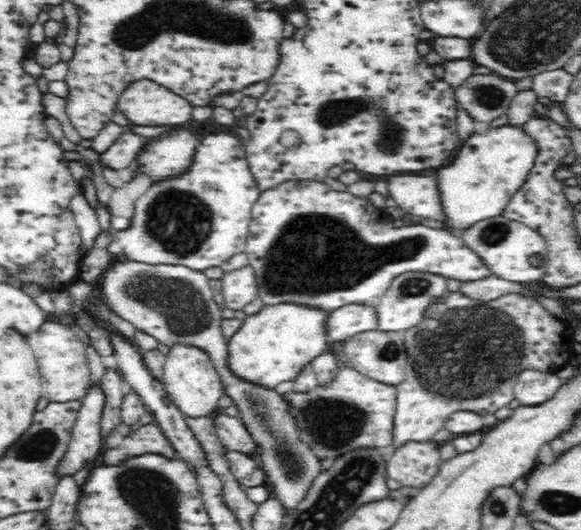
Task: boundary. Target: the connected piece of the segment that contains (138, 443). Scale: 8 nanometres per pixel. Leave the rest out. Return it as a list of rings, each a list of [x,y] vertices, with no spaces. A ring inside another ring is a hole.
[[[155,422],[132,431],[117,448],[105,450],[101,458],[105,464],[115,464],[115,462],[123,462],[127,458],[145,453],[162,454],[170,459],[176,458],[171,443],[163,436],[163,431],[157,427]]]

